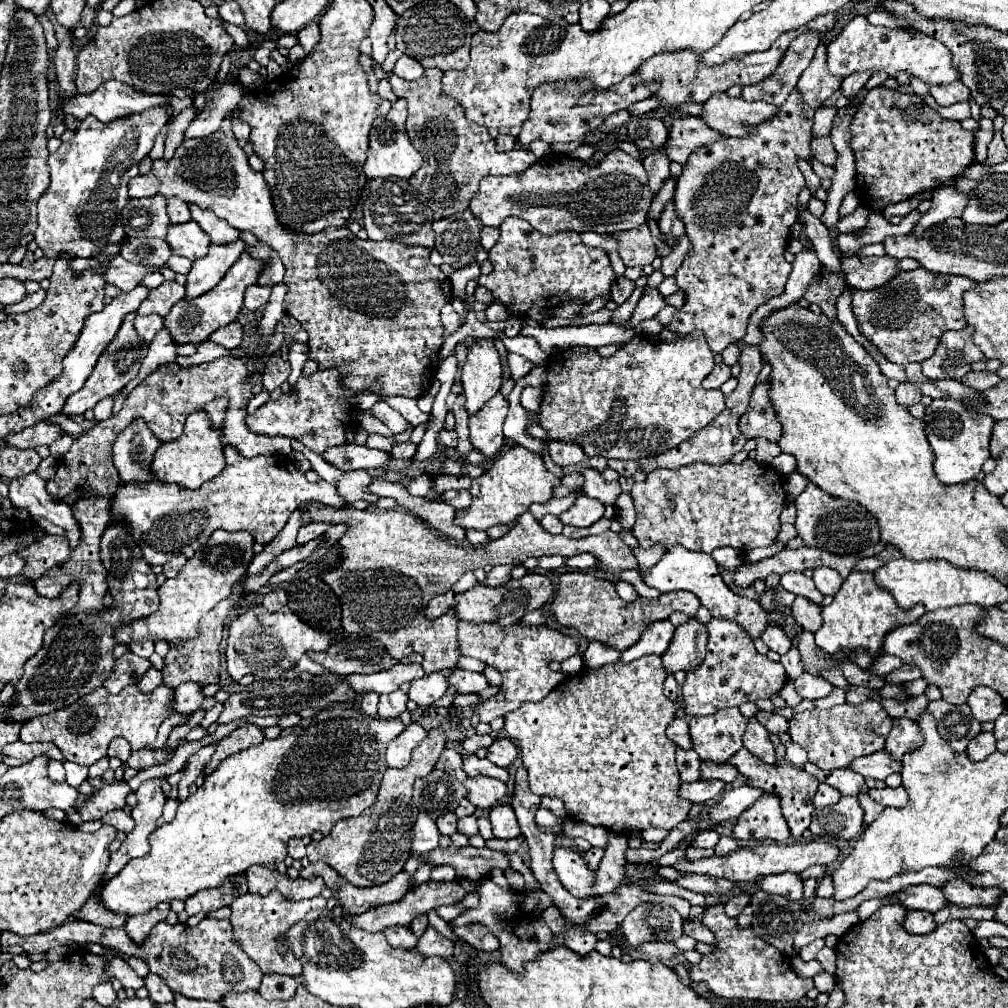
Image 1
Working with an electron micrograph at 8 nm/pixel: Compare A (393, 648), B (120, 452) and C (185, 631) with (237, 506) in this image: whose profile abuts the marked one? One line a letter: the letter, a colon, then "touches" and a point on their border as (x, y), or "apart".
A: touches (324, 503)
B: touches (137, 481)
C: touches (228, 531)

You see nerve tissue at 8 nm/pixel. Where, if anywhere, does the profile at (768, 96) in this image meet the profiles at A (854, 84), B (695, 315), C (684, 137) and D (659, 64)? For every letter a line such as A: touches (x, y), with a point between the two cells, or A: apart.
A: apart
B: touches (786, 98)
C: apart
D: touches (783, 55)

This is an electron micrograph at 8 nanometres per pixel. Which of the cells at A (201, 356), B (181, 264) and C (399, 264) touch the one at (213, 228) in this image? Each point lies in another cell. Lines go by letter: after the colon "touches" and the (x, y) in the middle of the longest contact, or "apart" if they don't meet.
A: apart
B: apart
C: touches (215, 214)

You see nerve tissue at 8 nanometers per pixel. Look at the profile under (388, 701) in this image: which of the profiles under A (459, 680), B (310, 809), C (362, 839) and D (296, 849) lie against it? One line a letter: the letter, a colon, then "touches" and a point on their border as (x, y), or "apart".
A: apart
B: touches (389, 718)
C: apart
D: apart

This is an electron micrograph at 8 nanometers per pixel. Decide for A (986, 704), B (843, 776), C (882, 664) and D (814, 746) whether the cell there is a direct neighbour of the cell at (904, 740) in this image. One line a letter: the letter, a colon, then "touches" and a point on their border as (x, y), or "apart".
A: apart
B: apart
C: apart
D: touches (888, 733)

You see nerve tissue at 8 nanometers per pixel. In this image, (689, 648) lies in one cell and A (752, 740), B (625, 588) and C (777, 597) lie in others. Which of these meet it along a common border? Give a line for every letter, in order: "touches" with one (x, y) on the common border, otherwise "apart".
A: apart
B: apart
C: apart

